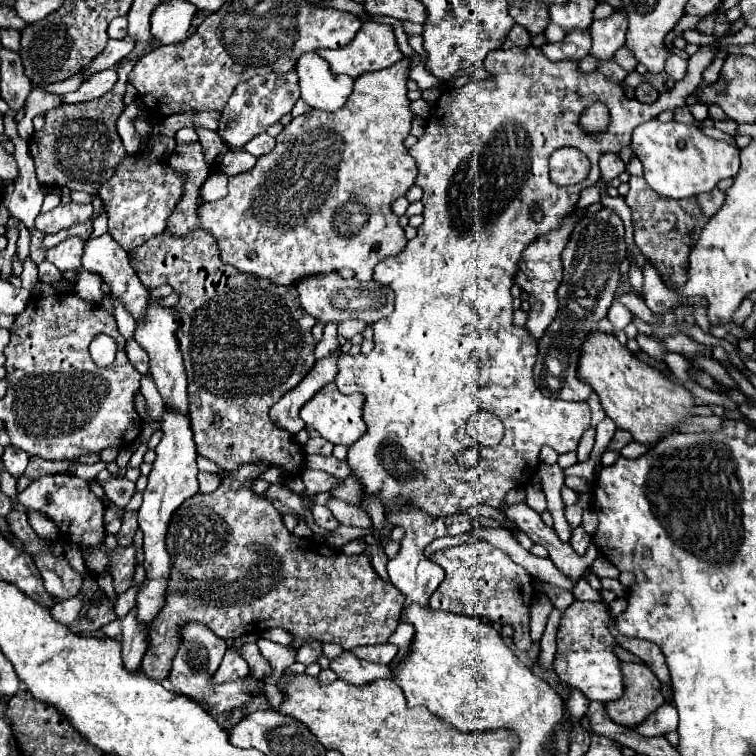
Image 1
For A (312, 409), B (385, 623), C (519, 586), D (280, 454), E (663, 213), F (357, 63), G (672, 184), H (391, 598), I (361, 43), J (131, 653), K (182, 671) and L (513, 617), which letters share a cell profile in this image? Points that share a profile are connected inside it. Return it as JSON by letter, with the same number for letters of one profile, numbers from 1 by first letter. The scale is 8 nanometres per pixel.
{"A":1,"B":2,"C":3,"D":4,"E":5,"F":6,"G":7,"H":2,"I":6,"J":8,"K":9,"L":3}

